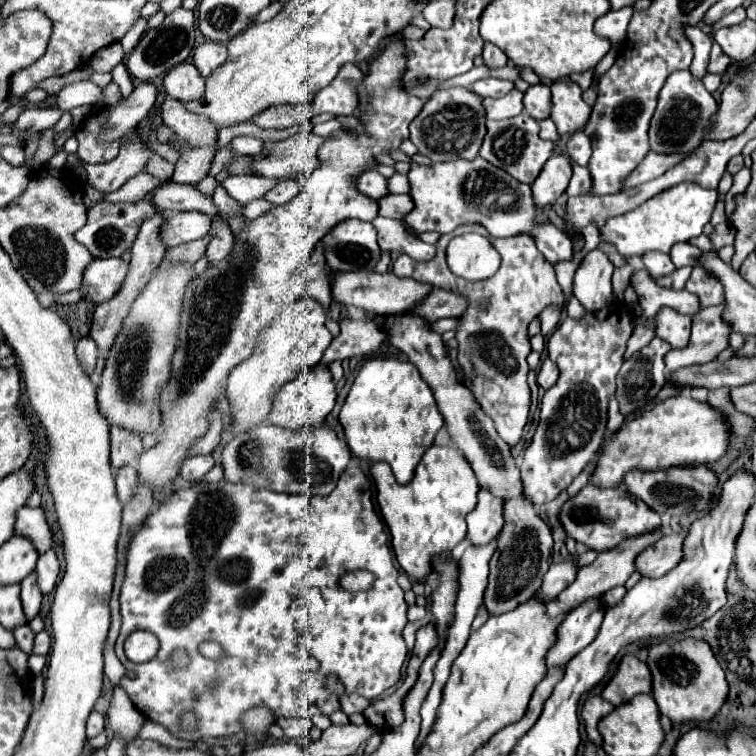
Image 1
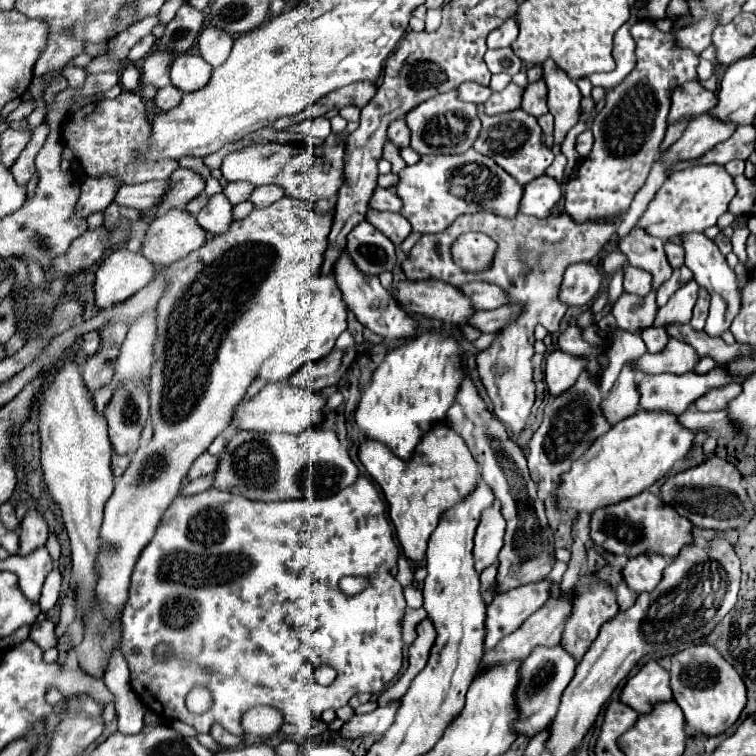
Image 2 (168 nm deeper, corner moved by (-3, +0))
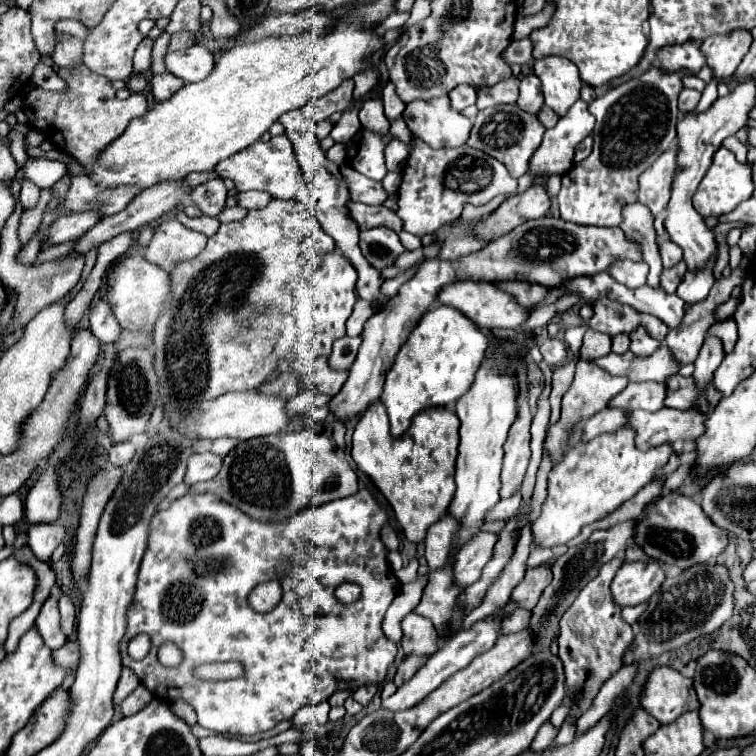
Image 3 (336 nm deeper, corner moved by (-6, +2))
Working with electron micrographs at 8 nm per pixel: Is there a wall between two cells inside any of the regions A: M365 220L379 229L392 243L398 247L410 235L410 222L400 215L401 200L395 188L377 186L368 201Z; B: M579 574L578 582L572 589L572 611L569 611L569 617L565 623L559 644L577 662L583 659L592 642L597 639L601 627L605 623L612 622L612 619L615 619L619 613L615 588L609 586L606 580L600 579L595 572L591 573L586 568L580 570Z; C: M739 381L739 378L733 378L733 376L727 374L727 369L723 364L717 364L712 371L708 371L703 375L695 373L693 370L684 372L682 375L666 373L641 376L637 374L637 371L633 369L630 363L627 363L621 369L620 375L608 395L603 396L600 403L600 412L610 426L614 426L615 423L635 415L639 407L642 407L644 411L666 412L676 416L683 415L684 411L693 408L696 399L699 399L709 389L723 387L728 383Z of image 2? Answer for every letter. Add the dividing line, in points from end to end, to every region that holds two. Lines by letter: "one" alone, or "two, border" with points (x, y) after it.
A: two, border (369, 208), (384, 210), (398, 212)
B: one
C: two, border (639, 375), (636, 380), (639, 406)

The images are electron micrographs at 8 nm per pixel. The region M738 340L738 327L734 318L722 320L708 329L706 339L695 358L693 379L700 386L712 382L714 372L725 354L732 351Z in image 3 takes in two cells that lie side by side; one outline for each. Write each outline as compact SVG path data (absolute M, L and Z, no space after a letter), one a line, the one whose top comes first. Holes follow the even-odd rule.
M734 318L722 320L708 329L706 336L717 336L727 354L735 347L738 340L738 327Z
M706 336L705 341L695 358L693 379L700 386L712 382L714 372L725 358L723 345L717 336Z

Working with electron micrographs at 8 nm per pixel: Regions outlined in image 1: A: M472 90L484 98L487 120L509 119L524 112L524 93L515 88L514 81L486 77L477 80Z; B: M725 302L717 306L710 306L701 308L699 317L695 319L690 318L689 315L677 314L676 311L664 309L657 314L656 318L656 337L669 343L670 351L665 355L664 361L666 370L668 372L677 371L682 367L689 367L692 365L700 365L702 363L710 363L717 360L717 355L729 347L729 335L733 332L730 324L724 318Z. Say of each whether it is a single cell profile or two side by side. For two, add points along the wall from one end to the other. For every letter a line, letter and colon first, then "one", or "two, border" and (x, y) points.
A: two, border (514, 88), (507, 94), (498, 97), (486, 96), (484, 98)
B: two, border (693, 319), (687, 345), (682, 349), (671, 349)

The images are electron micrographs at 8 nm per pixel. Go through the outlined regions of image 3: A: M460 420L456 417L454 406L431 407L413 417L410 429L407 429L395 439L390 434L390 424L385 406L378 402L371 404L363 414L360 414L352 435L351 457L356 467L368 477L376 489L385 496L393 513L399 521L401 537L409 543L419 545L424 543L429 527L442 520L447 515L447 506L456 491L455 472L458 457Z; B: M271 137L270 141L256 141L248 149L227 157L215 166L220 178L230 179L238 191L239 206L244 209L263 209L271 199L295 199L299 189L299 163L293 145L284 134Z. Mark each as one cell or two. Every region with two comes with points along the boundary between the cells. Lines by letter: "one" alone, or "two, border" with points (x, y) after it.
A: one
B: two, border (238, 192), (257, 189), (268, 192), (274, 197)

